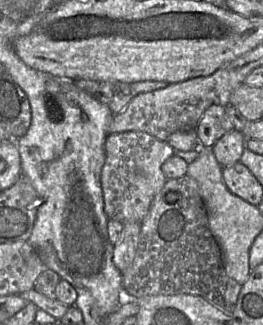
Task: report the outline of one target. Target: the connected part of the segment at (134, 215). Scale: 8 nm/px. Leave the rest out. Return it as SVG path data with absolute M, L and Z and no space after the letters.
M126 131L107 135L105 153L101 187L104 211L108 219L114 219L123 224L142 223L155 195L167 180L162 171L162 165L174 155L175 150L166 141L161 141L146 132Z

